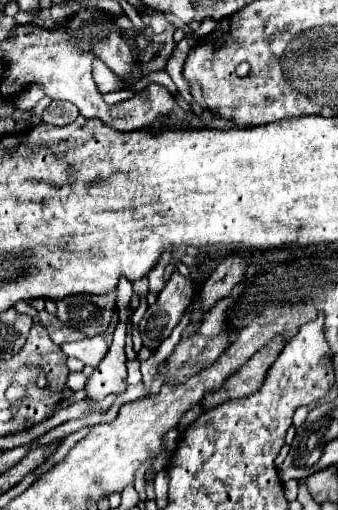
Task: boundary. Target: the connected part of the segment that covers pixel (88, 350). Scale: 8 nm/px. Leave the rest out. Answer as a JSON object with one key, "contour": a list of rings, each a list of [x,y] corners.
{"contour":[[[92,336],[92,338],[78,340],[78,342],[62,344],[62,352],[66,356],[82,360],[84,364],[98,364],[106,356],[108,344],[106,344],[106,340],[102,336]]]}

